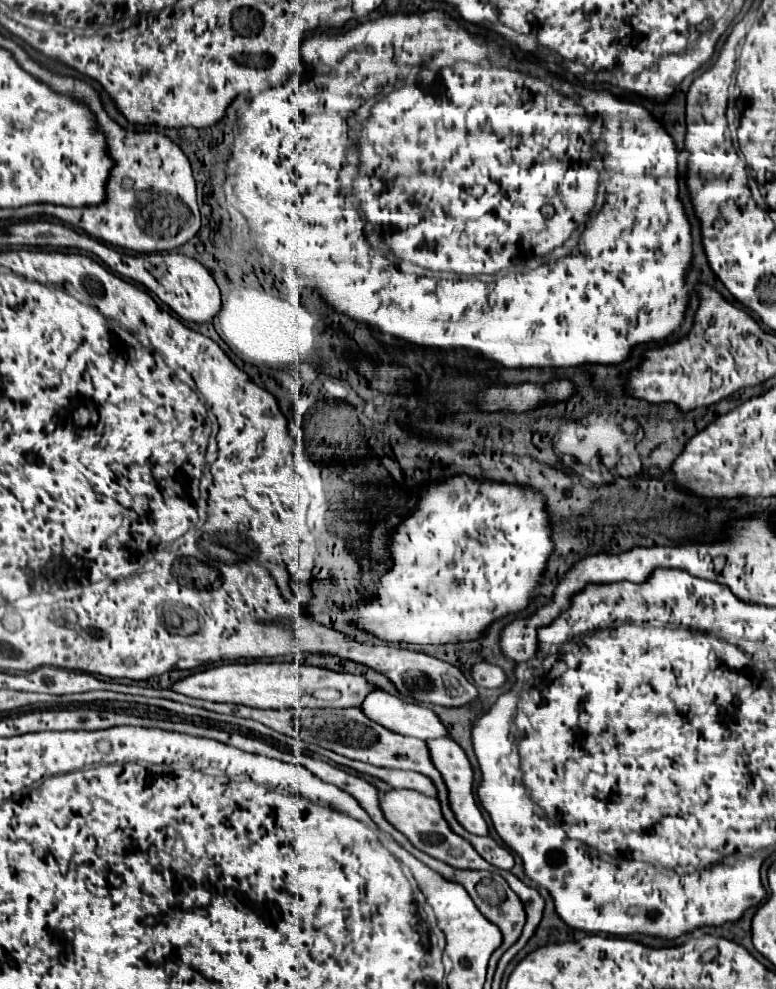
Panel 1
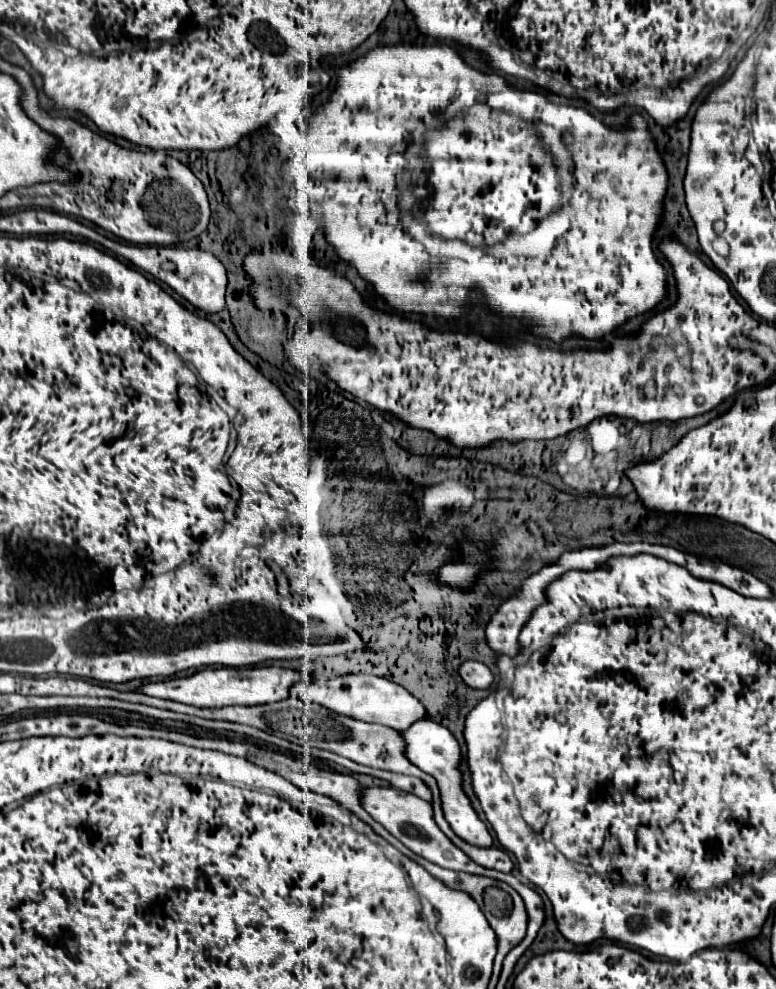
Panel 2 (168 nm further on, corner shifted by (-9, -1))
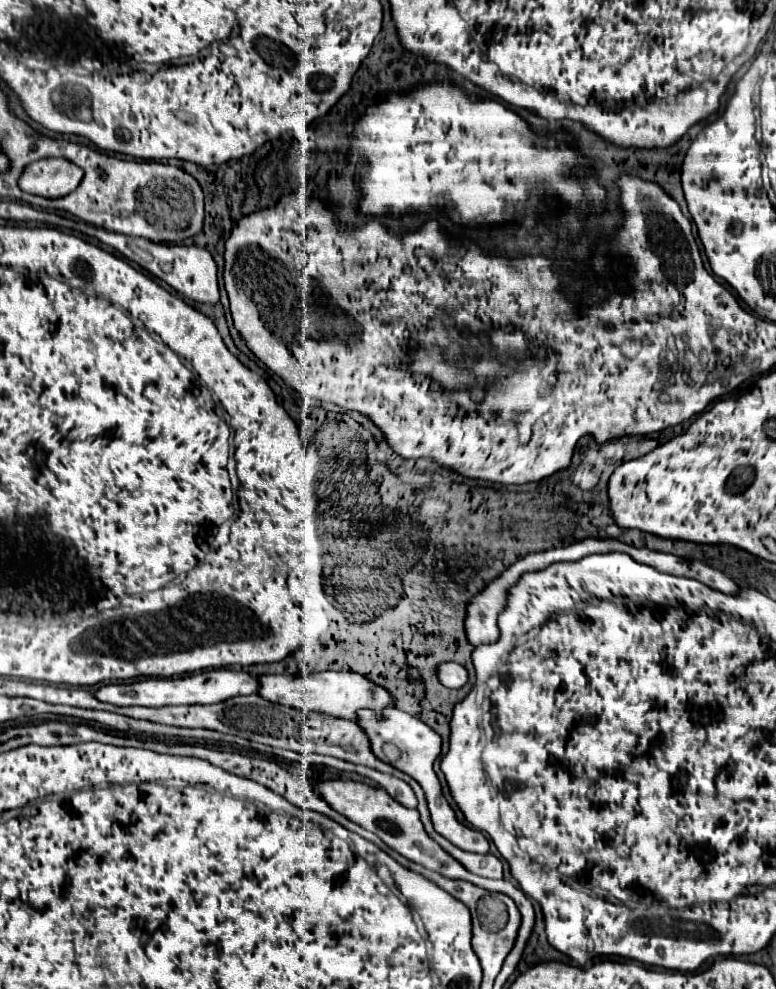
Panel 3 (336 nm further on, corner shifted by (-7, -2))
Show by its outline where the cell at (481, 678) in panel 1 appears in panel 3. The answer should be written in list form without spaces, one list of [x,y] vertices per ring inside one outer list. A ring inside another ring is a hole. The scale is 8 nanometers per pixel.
[[[443,662],[437,666],[437,678],[445,688],[461,688],[467,682],[467,670],[455,662]]]

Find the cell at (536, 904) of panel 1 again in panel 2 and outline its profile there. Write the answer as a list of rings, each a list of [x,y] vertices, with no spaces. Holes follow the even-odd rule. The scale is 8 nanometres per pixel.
[[[373,787],[373,789],[363,789],[363,805],[365,809],[373,815],[373,819],[377,823],[381,823],[391,835],[395,835],[405,847],[409,847],[411,851],[415,851],[417,855],[421,857],[427,857],[429,861],[435,861],[437,865],[443,865],[445,869],[455,869],[455,871],[467,871],[467,873],[475,873],[475,875],[487,875],[487,877],[493,877],[493,879],[499,879],[499,881],[505,881],[509,883],[525,901],[525,907],[527,907],[527,913],[529,913],[529,929],[527,929],[527,937],[519,943],[519,949],[515,949],[515,953],[511,953],[511,957],[505,957],[503,961],[503,969],[511,969],[511,965],[517,963],[519,959],[519,953],[523,953],[523,949],[527,949],[533,939],[537,937],[537,931],[541,929],[543,925],[543,919],[545,919],[545,913],[543,913],[543,901],[541,901],[541,895],[537,891],[533,891],[531,887],[519,883],[511,873],[505,875],[501,871],[495,871],[495,869],[487,869],[479,863],[475,863],[471,857],[467,857],[467,853],[463,853],[459,847],[453,845],[453,841],[437,827],[435,819],[433,819],[433,805],[413,793],[405,793],[401,789],[395,789],[395,787]]]

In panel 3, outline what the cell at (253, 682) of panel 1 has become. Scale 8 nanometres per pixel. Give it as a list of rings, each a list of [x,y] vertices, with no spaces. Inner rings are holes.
[[[205,670],[183,678],[145,678],[129,684],[107,684],[95,690],[95,698],[115,706],[179,706],[179,704],[209,704],[233,698],[237,694],[257,694],[257,680],[247,672],[233,670]]]

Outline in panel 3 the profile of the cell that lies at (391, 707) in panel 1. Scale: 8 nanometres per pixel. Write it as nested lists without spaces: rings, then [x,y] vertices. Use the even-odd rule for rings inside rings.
[[[319,672],[319,674],[307,674],[307,676],[267,674],[267,676],[257,676],[257,682],[259,682],[257,694],[273,704],[291,706],[303,712],[325,712],[325,714],[345,718],[345,720],[353,720],[353,714],[359,708],[377,710],[377,708],[385,708],[393,704],[393,696],[385,688],[353,672]]]

